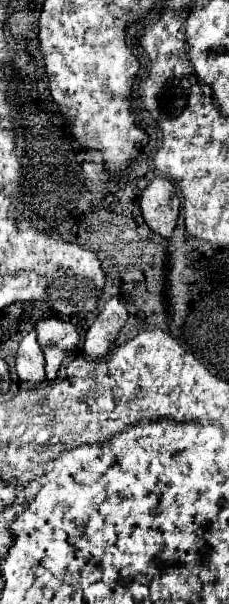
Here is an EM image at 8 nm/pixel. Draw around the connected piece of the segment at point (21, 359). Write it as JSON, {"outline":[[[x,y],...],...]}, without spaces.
{"outline":[[[34,330],[28,332],[20,342],[20,348],[16,352],[16,372],[18,372],[20,380],[32,382],[32,384],[40,384],[46,380],[44,354],[36,342]]]}

